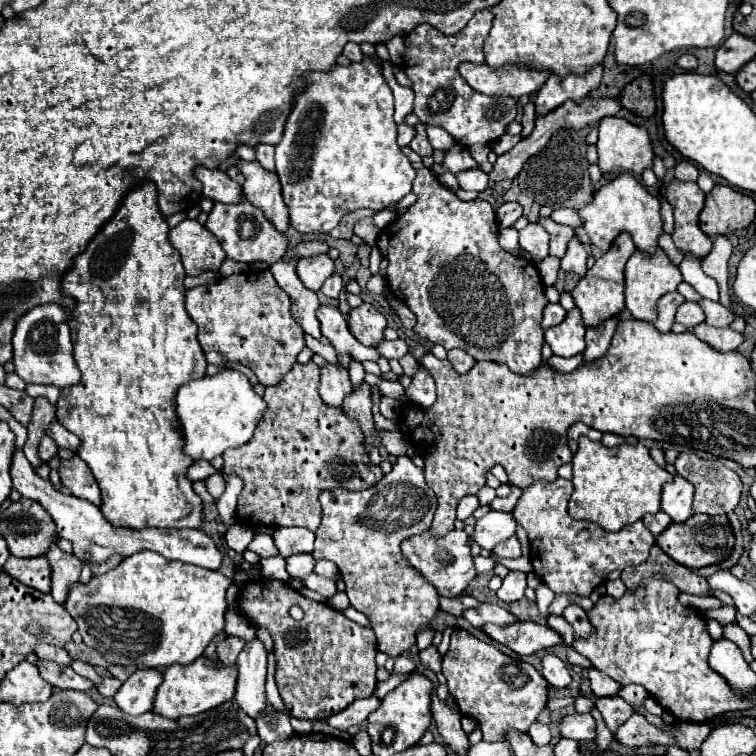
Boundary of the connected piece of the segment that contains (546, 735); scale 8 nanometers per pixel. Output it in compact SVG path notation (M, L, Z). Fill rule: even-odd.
M538 722L532 724L528 734L536 744L548 744L550 742L550 728L546 724L538 724Z

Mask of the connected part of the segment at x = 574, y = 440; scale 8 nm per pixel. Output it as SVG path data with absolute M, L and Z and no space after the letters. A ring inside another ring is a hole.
M582 422L572 424L570 430L568 430L568 446L572 448L572 452L578 448L578 438L580 438L580 436L588 436L590 440L596 440L596 442L602 440L602 432L594 430L594 428L590 428L590 426L582 424Z

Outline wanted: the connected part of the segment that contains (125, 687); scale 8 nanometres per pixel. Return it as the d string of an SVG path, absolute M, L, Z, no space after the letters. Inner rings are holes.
M152 668L152 670L136 670L116 692L114 702L132 716L140 716L150 710L152 698L154 698L154 688L162 684L162 670Z

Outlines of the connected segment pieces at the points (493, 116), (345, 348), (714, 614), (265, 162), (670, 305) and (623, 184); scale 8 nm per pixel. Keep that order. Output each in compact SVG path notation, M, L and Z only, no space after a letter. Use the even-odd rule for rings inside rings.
M482 10L482 12L476 12L474 18L464 26L464 30L460 30L454 36L446 36L446 34L442 34L440 30L436 30L430 24L418 24L410 34L404 36L404 42L406 42L404 72L412 80L412 90L416 94L416 98L414 98L414 114L426 126L440 126L440 128L444 128L456 142L460 142L464 146L496 142L504 134L506 126L514 120L516 108L518 108L516 106L518 102L514 98L504 98L504 96L494 98L494 96L478 94L458 74L458 64L462 64L462 62L484 62L484 42L486 42L488 34L490 34L492 20L494 20L492 12L490 10Z
M320 306L318 308L318 320L320 320L320 330L322 336L328 338L328 342L334 346L336 354L348 354L350 358L356 360L378 360L378 352L370 346L360 344L348 330L346 318L342 312L334 306Z
M722 606L722 608L716 608L716 610L708 610L706 616L718 620L720 624L730 624L736 618L736 610L734 610L734 606Z
M258 144L254 150L256 150L256 160L264 168L274 170L274 146L272 144Z
M668 292L658 300L658 318L654 322L654 328L660 332L668 332L674 324L676 308L684 302L684 296L678 292Z
M628 172L616 176L602 188L598 188L592 194L592 200L578 210L582 218L582 226L586 234L590 236L590 242L596 244L602 252L606 252L612 244L612 240L620 232L630 232L632 240L638 250L644 250L648 254L654 254L658 246L658 236L662 234L662 218L660 218L660 202L652 194L646 192L646 188Z

